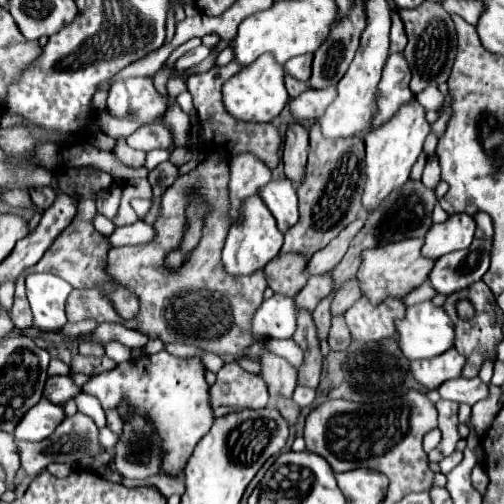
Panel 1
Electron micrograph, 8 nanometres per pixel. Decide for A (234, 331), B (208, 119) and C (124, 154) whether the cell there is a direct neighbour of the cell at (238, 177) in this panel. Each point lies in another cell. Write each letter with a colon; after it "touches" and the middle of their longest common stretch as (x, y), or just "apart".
A: touches (229, 198)
B: touches (255, 156)
C: apart

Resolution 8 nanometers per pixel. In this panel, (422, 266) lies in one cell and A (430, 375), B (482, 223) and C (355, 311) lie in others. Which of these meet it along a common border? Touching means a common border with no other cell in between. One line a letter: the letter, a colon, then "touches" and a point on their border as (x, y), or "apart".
A: apart
B: apart
C: touches (382, 300)

